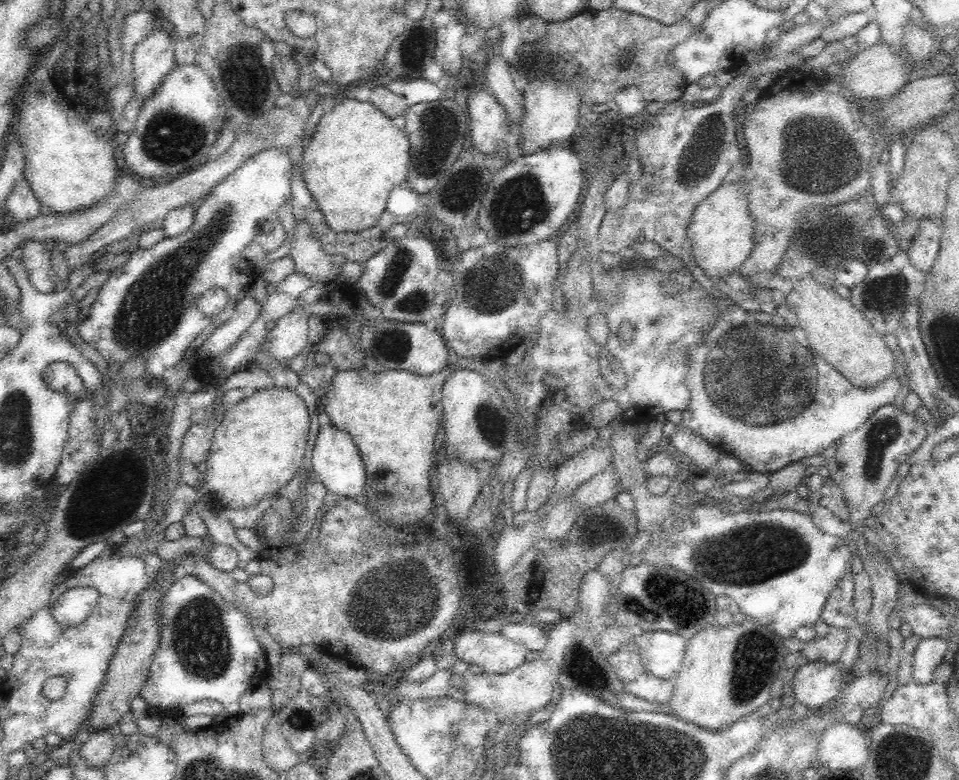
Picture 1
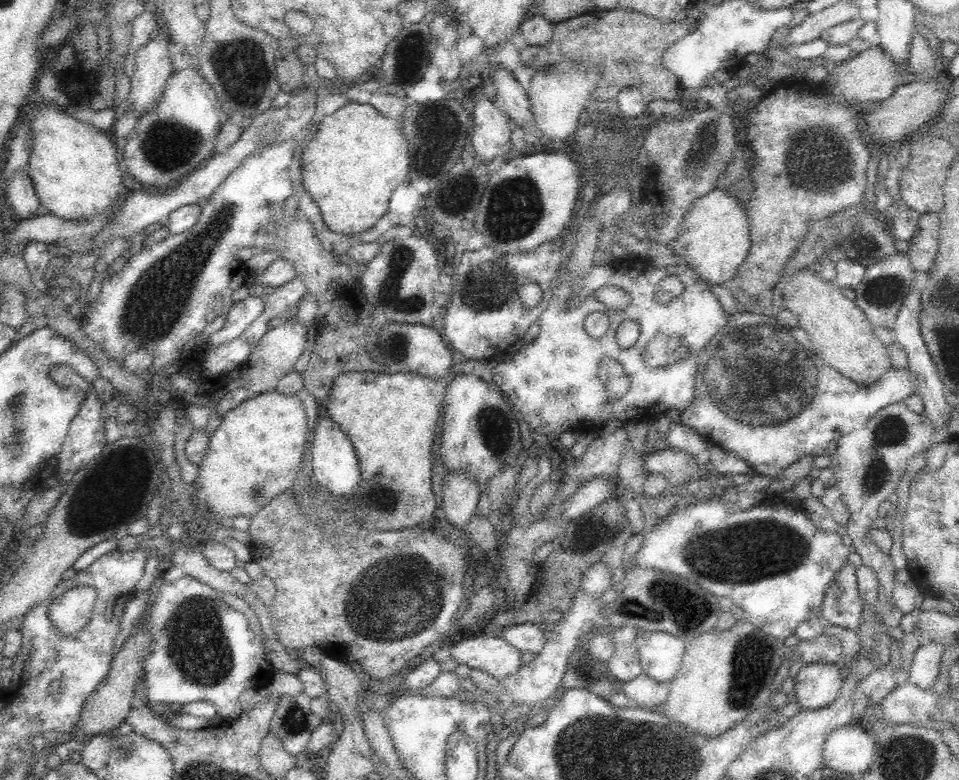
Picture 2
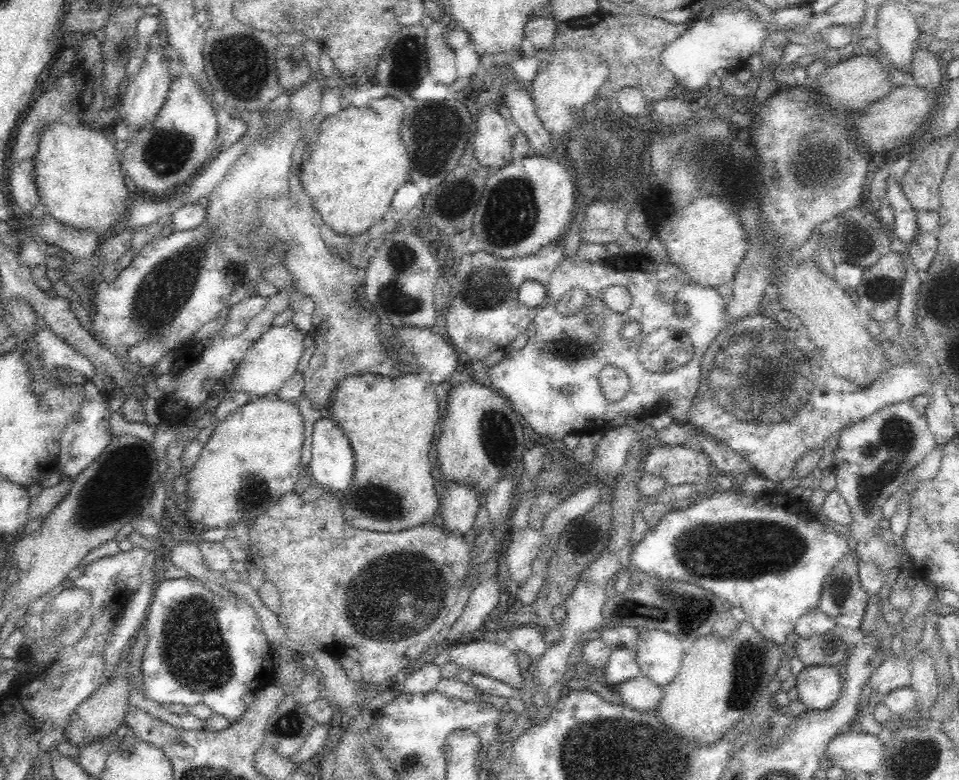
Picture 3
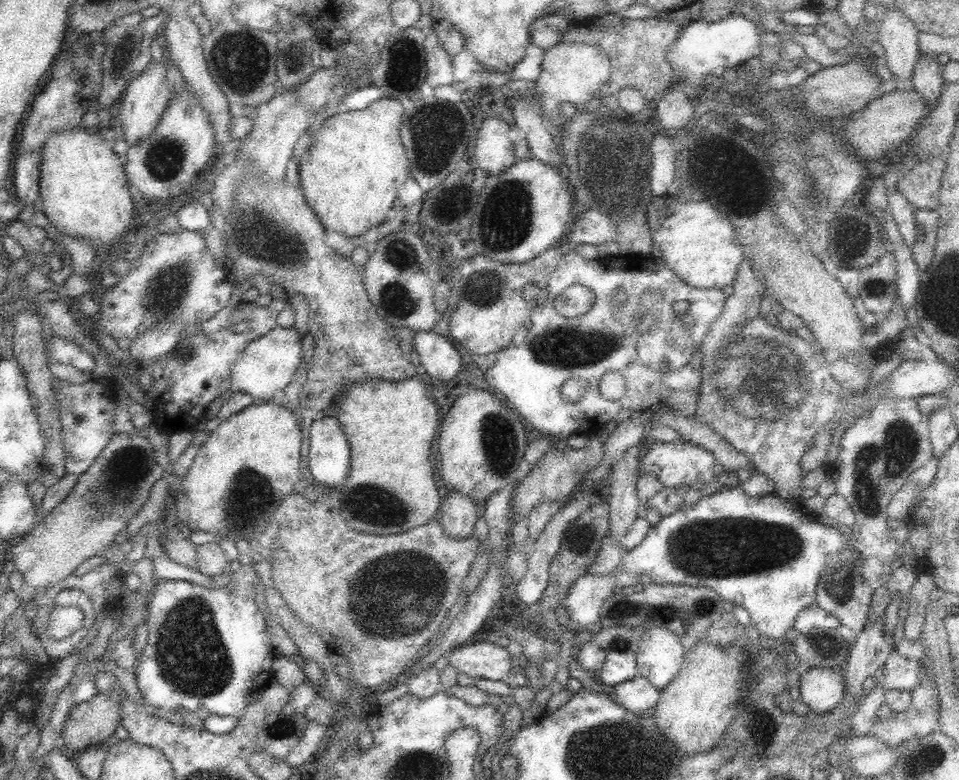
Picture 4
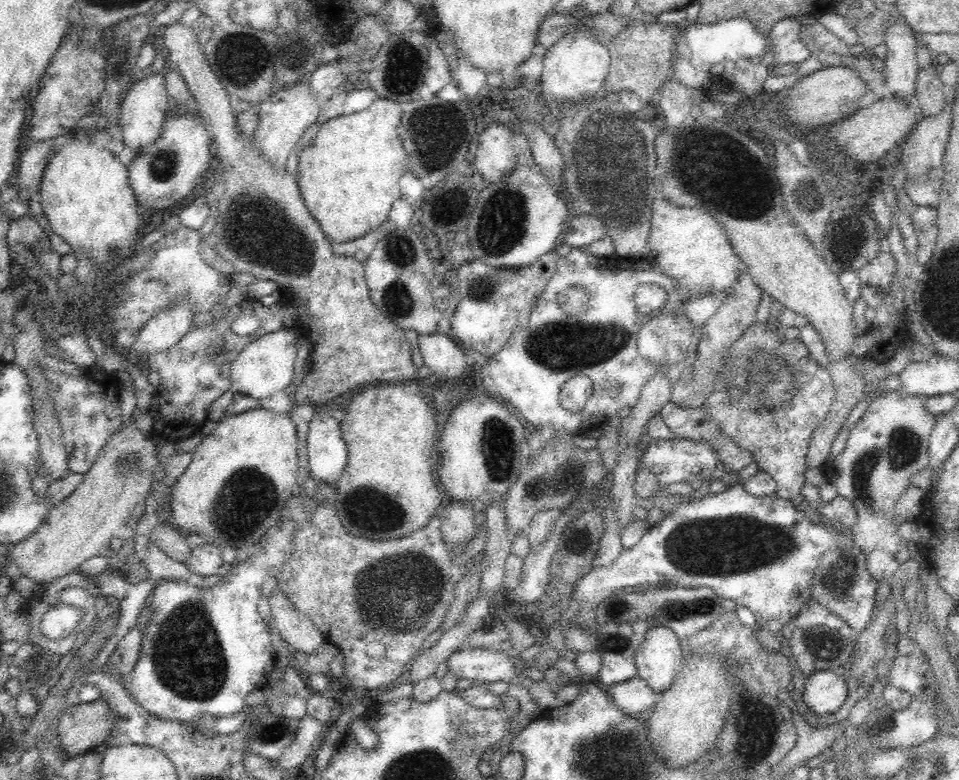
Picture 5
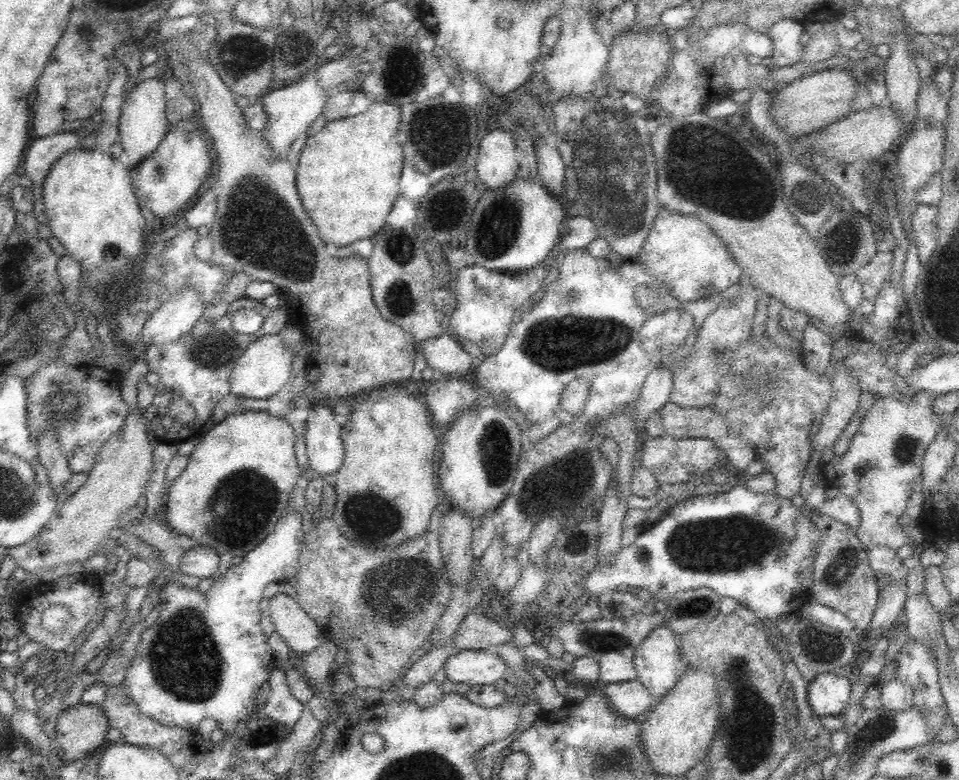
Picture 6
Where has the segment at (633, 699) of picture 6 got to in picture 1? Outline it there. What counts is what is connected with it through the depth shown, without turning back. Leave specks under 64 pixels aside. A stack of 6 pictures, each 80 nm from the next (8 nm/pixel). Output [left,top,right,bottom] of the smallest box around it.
[625,672,673,704]

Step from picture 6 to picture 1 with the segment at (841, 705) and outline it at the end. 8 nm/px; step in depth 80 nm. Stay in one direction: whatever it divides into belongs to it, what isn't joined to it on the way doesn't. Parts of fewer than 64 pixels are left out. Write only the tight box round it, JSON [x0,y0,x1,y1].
[793,661,845,712]

